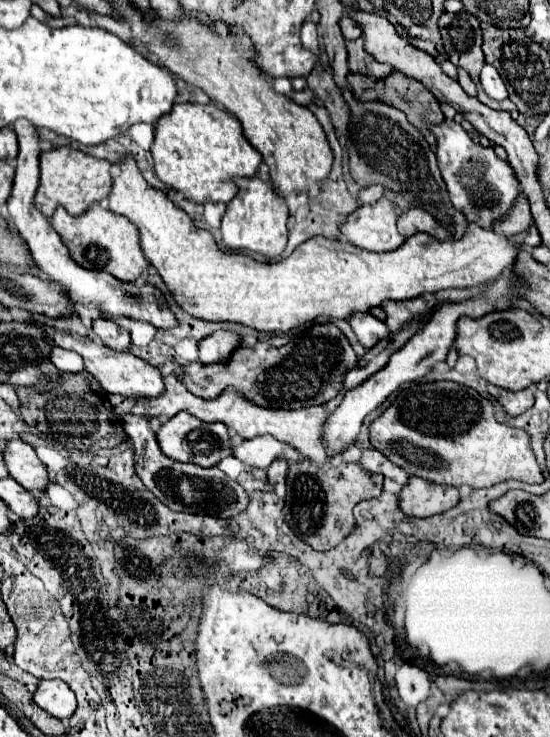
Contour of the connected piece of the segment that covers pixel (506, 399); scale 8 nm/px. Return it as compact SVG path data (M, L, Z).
M489 385L489 393L491 393L491 397L495 397L501 403L501 407L505 409L505 413L509 417L517 417L517 415L525 413L533 405L533 391L531 389L507 391L507 389Z

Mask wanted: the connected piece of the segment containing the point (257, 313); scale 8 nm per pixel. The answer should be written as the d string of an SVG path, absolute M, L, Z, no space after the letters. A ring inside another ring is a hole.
M127 155L121 163L121 175L113 181L113 191L109 195L109 209L113 213L119 213L127 217L137 229L139 229L139 243L143 247L145 257L151 261L151 265L159 271L163 277L163 283L175 297L177 305L185 309L189 315L205 319L205 321L233 321L247 327L253 327L257 331L275 333L275 331L289 331L297 325L303 325L307 321L313 321L315 317L327 315L345 319L357 311L367 313L371 307L381 305L387 299L403 301L411 297L419 297L423 293L437 293L443 289L457 289L457 287L473 287L491 279L497 279L501 273L513 267L513 261L517 257L517 245L509 241L509 235L521 233L529 229L531 213L529 213L529 201L525 195L519 195L515 207L509 211L509 215L495 223L493 229L481 229L475 223L469 223L467 233L459 241L435 241L433 237L425 233L415 233L409 239L405 239L405 245L397 247L389 253L371 253L361 247L355 247L347 241L339 239L327 239L327 237L311 237L305 243L301 243L287 259L277 263L257 263L247 255L239 253L227 253L217 247L213 235L205 229L197 229L191 221L191 217L175 207L165 193L153 189L143 179L141 171L137 169L131 155Z

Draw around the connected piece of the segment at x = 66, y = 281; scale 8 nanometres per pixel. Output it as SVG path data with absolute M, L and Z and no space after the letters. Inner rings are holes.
M15 121L13 129L19 139L19 155L17 155L17 167L15 167L15 181L11 197L7 199L7 209L13 219L15 229L21 233L21 237L27 241L29 251L33 255L35 265L51 277L51 281L57 281L65 287L69 299L77 305L85 305L91 309L99 309L107 317L135 317L141 321L147 321L159 329L171 329L177 325L177 319L173 311L169 309L165 297L159 289L155 289L149 283L123 283L109 275L107 271L89 271L81 269L71 257L69 249L65 249L61 237L57 237L57 231L51 229L51 223L47 217L43 217L35 205L33 197L39 187L39 131L37 127L29 125L29 121Z

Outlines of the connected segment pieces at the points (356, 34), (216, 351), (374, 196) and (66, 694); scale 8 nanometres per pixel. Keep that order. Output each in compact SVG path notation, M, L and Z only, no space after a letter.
M343 17L339 21L339 27L341 27L341 33L343 33L345 39L359 39L361 37L361 29L349 17Z
M215 331L199 341L199 363L221 363L239 347L239 335L231 331Z
M373 185L373 187L369 187L369 189L361 189L361 191L357 193L357 199L359 199L359 203L363 203L363 205L373 205L373 203L377 203L381 197L383 197L383 187L379 187L379 185Z
M61 679L41 681L37 693L33 695L33 701L57 719L69 719L77 709L75 693Z

